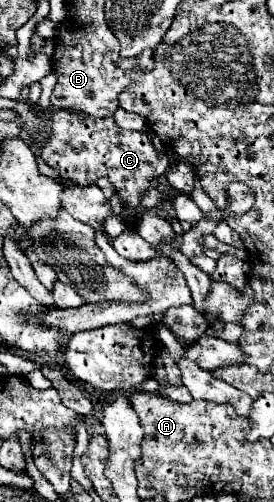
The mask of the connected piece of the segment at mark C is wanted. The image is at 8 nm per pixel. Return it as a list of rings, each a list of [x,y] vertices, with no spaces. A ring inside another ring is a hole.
[[[64,109],[57,110],[52,115],[50,139],[42,147],[40,157],[52,169],[56,169],[62,177],[72,179],[80,186],[92,185],[100,177],[108,177],[118,189],[120,197],[124,199],[124,205],[128,209],[138,207],[140,195],[148,189],[148,183],[166,172],[167,155],[154,151],[152,139],[146,131],[126,131],[114,123],[114,117],[96,119],[96,117],[83,114]],[[71,114],[75,114],[76,117]],[[71,119],[76,119],[74,127],[72,127]]]

